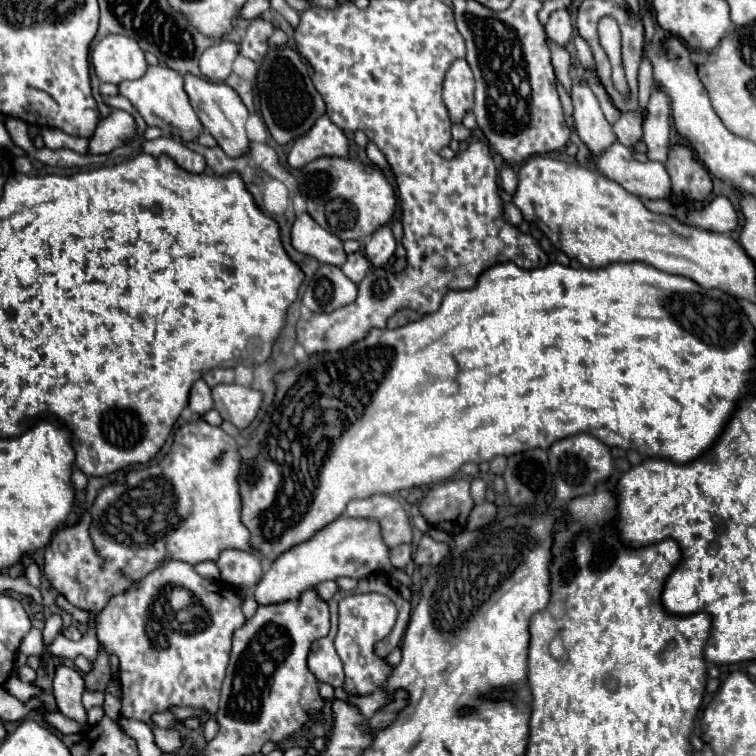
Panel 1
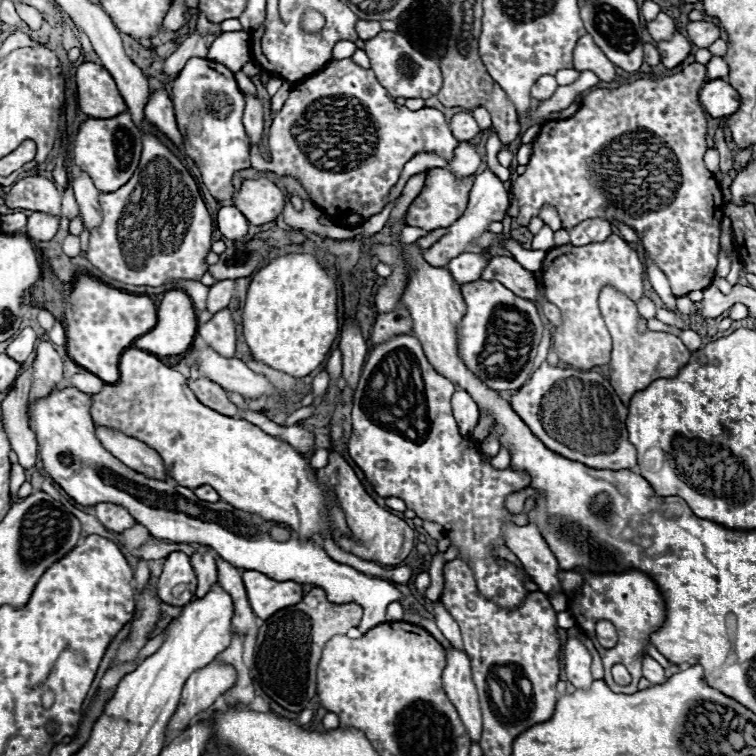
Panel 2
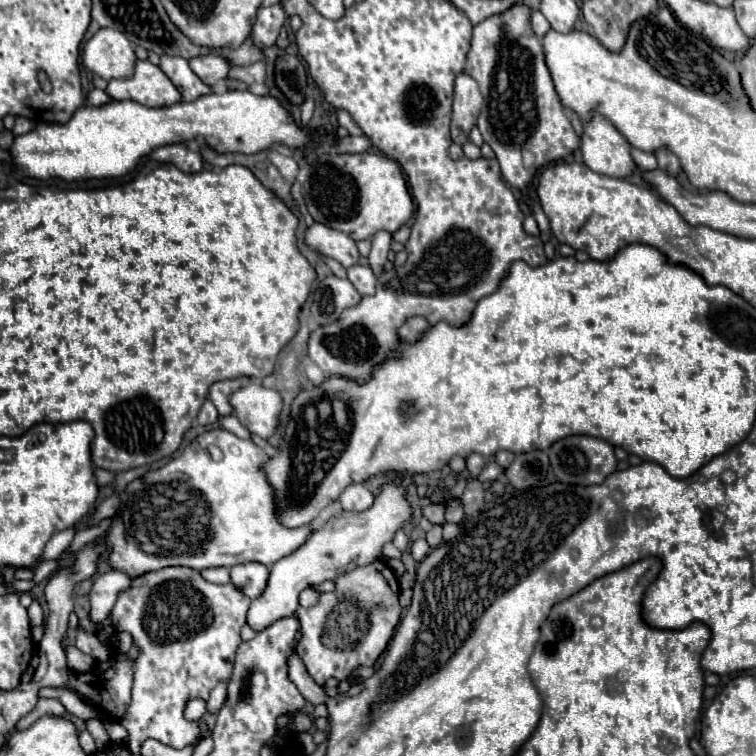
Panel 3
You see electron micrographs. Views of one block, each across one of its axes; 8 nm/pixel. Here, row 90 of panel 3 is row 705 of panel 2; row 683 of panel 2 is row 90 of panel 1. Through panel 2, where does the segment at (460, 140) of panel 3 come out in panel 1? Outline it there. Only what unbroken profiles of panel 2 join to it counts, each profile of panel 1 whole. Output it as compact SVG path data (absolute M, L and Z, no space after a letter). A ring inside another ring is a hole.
M462 58L454 60L442 86L442 96L452 122L462 122L464 114L472 110L474 104L474 74L468 62Z

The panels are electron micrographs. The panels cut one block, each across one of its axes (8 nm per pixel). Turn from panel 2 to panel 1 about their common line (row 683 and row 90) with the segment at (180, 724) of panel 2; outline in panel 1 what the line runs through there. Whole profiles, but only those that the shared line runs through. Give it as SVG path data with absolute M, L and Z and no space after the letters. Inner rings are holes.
M186 74L186 92L190 96L190 104L196 110L200 122L204 128L218 140L218 146L230 156L230 158L242 158L250 152L250 138L246 134L246 120L248 120L248 108L244 106L242 98L234 88L230 88L224 82L208 82L196 76Z

